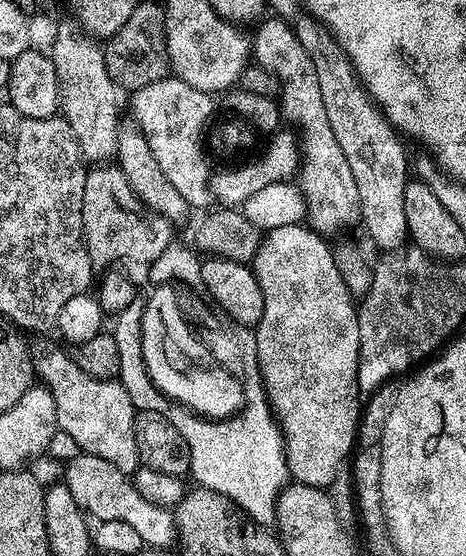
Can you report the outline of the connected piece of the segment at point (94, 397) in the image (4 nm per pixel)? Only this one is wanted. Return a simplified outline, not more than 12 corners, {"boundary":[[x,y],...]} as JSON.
{"boundary":[[62,345],[31,346],[58,429],[123,474],[141,463],[137,411],[118,380]]}

